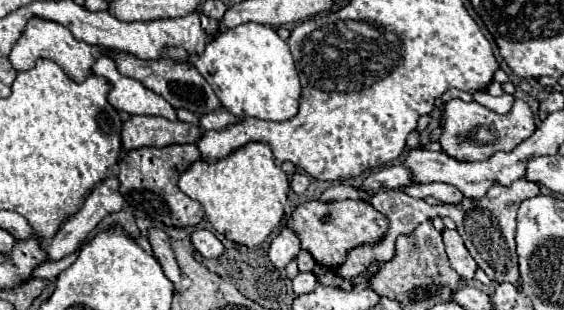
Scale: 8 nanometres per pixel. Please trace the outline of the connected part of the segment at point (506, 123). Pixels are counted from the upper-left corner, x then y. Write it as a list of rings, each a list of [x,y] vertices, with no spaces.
[[[450,100],[446,106],[446,126],[440,136],[442,148],[446,154],[454,156],[456,160],[486,160],[494,152],[510,152],[514,150],[522,140],[530,138],[536,130],[532,110],[524,100],[514,100],[514,106],[508,114],[496,114],[484,108],[478,102],[462,102],[462,100]]]

